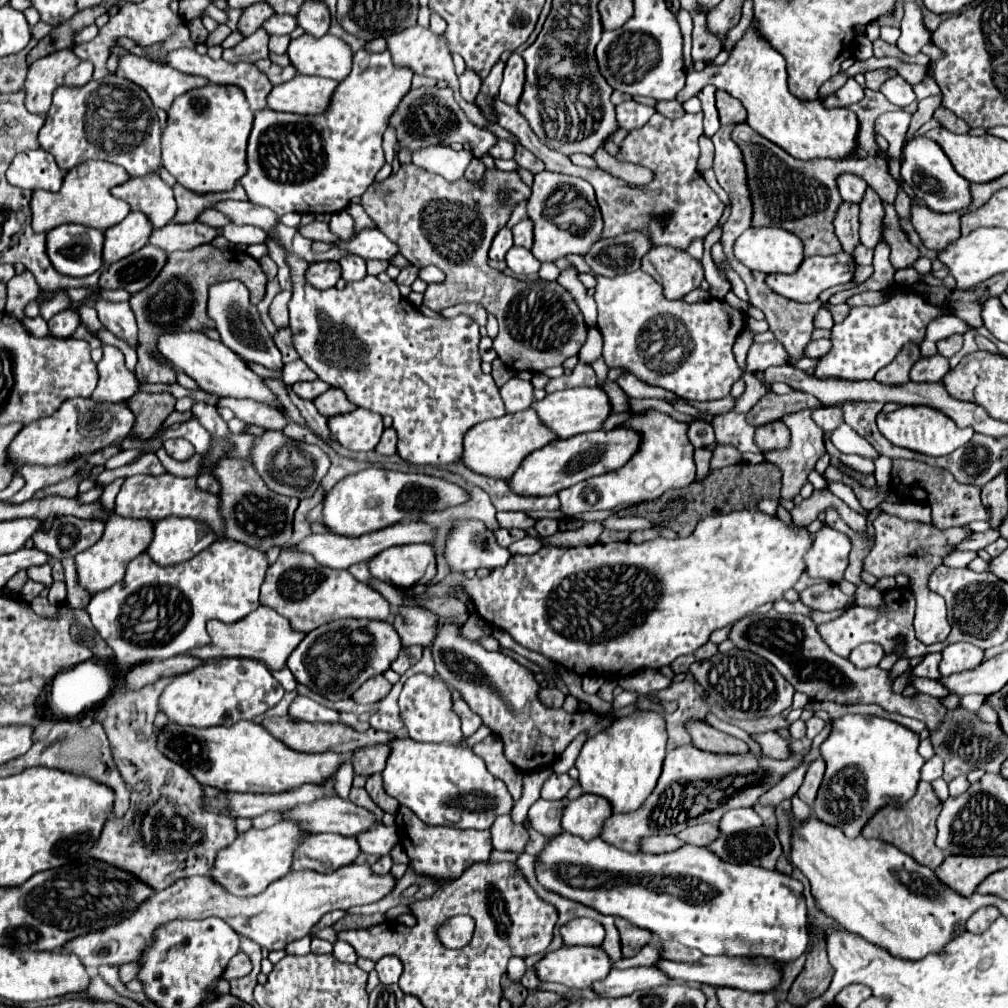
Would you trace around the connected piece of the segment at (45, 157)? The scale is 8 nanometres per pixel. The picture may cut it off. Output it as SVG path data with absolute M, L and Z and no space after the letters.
M38 148L14 156L6 172L6 178L12 186L18 188L28 188L28 190L42 188L48 192L58 192L64 172L54 164L54 156Z

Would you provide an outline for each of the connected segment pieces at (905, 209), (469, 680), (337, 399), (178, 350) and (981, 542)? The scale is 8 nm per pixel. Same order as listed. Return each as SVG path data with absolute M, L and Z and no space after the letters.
M898 182L898 194L896 194L894 206L896 206L896 212L898 212L900 218L910 218L910 198L906 196L906 192L904 192L900 182Z
M440 626L430 648L440 678L458 690L462 700L482 718L492 734L502 740L506 760L520 772L552 766L576 736L586 734L592 738L612 724L608 716L600 716L592 710L568 714L558 708L546 708L538 698L540 684L528 668L500 652L484 650L478 642L464 640L458 626Z
M328 388L322 396L316 396L314 398L314 406L316 410L324 416L324 418L332 418L332 416L338 416L338 414L344 414L344 412L350 412L354 410L356 406L344 396L344 392L340 388Z
M168 332L158 336L158 352L176 368L186 372L190 378L196 380L196 384L212 394L218 396L232 396L232 398L252 398L264 404L280 406L278 398L268 390L264 380L256 376L238 356L226 348L222 342L206 338L202 332Z
M986 530L986 532L980 532L980 534L970 534L970 540L962 540L962 544L958 544L958 550L978 552L978 550L986 548L988 544L992 544L996 538L1000 538L998 530Z

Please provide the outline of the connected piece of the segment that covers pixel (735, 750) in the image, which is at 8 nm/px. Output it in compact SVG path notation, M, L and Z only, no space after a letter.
M690 722L688 732L696 748L702 748L712 754L746 754L748 752L748 746L742 740L728 736L706 722Z

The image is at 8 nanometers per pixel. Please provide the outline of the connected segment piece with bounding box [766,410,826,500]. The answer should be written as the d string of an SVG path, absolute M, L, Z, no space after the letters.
M802 410L802 412L786 416L784 424L790 428L790 434L792 434L790 448L766 452L766 460L776 464L782 472L782 498L784 500L794 500L794 496L800 494L800 488L808 482L808 474L814 470L814 464L826 452L824 432L822 432L822 428L818 428L818 424L814 424L810 414L812 414L810 410Z

